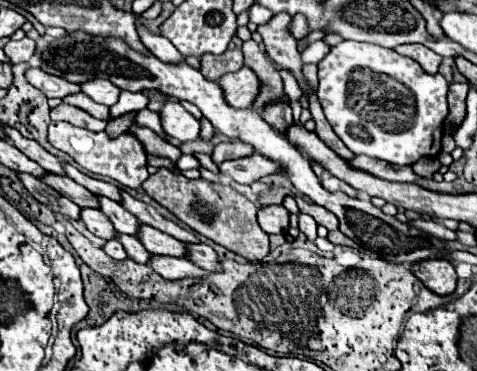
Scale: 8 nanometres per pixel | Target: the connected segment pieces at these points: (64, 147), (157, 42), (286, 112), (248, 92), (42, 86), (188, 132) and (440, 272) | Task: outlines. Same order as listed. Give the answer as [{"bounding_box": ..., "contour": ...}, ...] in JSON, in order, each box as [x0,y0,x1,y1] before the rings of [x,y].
[{"bounding_box":[48,122,148,188],"contour":[[[52,122],[48,128],[48,140],[54,148],[72,156],[90,174],[108,176],[108,178],[112,178],[128,188],[140,188],[142,182],[148,178],[146,150],[144,150],[142,142],[130,132],[124,132],[118,138],[110,138],[104,130],[90,132],[86,128],[74,126],[70,122]]]},{"bounding_box":[138,22,184,64],"contour":[[[138,22],[138,32],[140,32],[140,38],[142,38],[144,46],[148,46],[148,50],[150,50],[156,58],[160,58],[162,62],[166,62],[166,64],[180,64],[180,62],[184,62],[184,56],[178,54],[176,46],[174,46],[170,40],[162,38],[160,34],[148,32],[146,28],[142,28],[140,22]]]},{"bounding_box":[260,100,292,132],"contour":[[[276,100],[276,102],[268,102],[262,110],[260,110],[262,118],[270,124],[276,126],[278,132],[282,132],[286,128],[286,124],[292,122],[292,110],[290,104],[286,100]]]},{"bounding_box":[218,66,260,108],"contour":[[[248,66],[234,74],[224,74],[218,84],[226,94],[226,102],[234,108],[252,108],[256,96],[260,94],[260,78]]]},{"bounding_box":[26,68,80,98],"contour":[[[28,68],[26,70],[26,80],[32,86],[36,86],[38,90],[42,90],[48,98],[64,98],[68,94],[80,92],[78,84],[68,82],[68,80],[64,80],[60,76],[54,76],[54,74],[46,74],[40,68]]]},{"bounding_box":[160,102,200,142],"contour":[[[166,102],[166,106],[160,110],[160,118],[164,132],[180,142],[192,142],[200,136],[200,120],[186,112],[178,102]]]},{"bounding_box":[412,258,456,296],"contour":[[[434,258],[434,260],[416,262],[416,264],[412,264],[412,272],[434,294],[444,296],[444,294],[452,294],[456,290],[456,272],[448,260]]]}]

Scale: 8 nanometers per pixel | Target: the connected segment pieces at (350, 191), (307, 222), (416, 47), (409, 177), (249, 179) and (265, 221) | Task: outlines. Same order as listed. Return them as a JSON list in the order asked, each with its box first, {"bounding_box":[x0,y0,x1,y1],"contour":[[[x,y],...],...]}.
[{"bounding_box":[320,172,360,196],"contour":[[[324,172],[324,176],[320,178],[320,182],[322,182],[322,186],[326,188],[326,190],[330,190],[330,192],[336,192],[336,190],[340,190],[340,192],[344,192],[344,194],[348,194],[348,196],[358,196],[360,192],[358,190],[354,190],[352,186],[348,186],[346,182],[342,182],[340,178],[334,178],[332,174],[328,174],[328,172]]]},{"bounding_box":[298,212,318,240],"contour":[[[300,212],[300,214],[298,214],[298,228],[306,234],[308,240],[314,240],[314,238],[316,238],[316,228],[318,228],[318,224],[316,224],[316,220],[314,220],[312,216]]]},{"bounding_box":[394,44,442,74],"contour":[[[402,44],[402,46],[396,46],[394,50],[398,54],[404,54],[404,56],[414,58],[428,74],[436,74],[438,72],[438,66],[442,62],[442,58],[438,54],[434,54],[430,48],[426,48],[422,44]]]},{"bounding_box":[350,156,420,182],"contour":[[[356,156],[350,160],[352,166],[358,166],[360,170],[366,170],[378,178],[386,178],[390,182],[418,182],[420,176],[414,174],[412,166],[394,166],[384,160],[376,160],[370,156]]]},{"bounding_box":[220,154,280,184],"contour":[[[252,154],[252,156],[246,156],[246,158],[222,162],[220,172],[230,176],[232,180],[236,180],[240,184],[252,184],[266,174],[280,172],[280,168],[278,168],[276,162],[270,162],[268,158],[264,158],[260,154]]]},{"bounding_box":[258,204,289,234],"contour":[[[282,204],[264,206],[258,210],[258,224],[268,234],[280,234],[289,228],[289,212]]]}]

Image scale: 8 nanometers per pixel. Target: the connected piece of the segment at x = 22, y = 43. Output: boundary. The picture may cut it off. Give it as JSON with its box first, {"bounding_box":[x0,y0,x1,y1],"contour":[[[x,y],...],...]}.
{"bounding_box":[4,38,36,64],"contour":[[[22,38],[18,42],[10,40],[6,46],[4,46],[4,52],[8,56],[8,60],[12,64],[18,64],[18,62],[28,62],[30,56],[36,52],[36,42],[32,38]]]}

